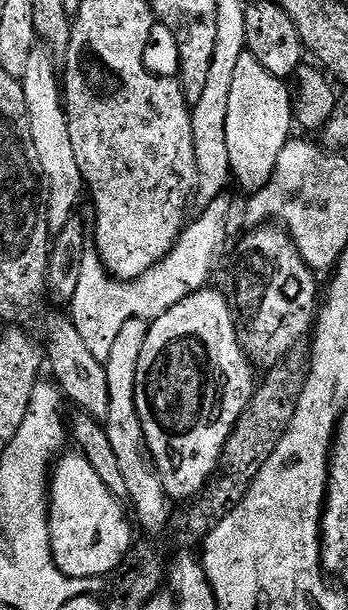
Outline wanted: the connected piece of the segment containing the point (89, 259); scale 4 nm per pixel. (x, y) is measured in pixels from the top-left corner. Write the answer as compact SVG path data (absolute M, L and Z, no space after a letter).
M228 194L217 196L200 212L201 215L182 230L180 238L164 260L131 281L119 281L111 277L96 248L85 249L80 264L79 284L69 304L69 317L91 355L106 359L127 321L141 319L151 323L166 314L175 303L208 286L215 259L229 235L231 201Z

